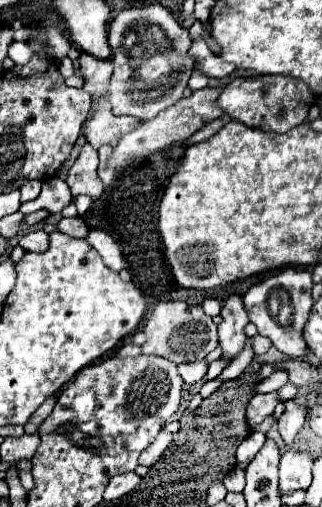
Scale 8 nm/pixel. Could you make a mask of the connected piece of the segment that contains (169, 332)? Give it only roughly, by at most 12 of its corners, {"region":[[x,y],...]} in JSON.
{"region":[[159,301],[143,325],[141,353],[205,359],[217,325],[199,305]]}

